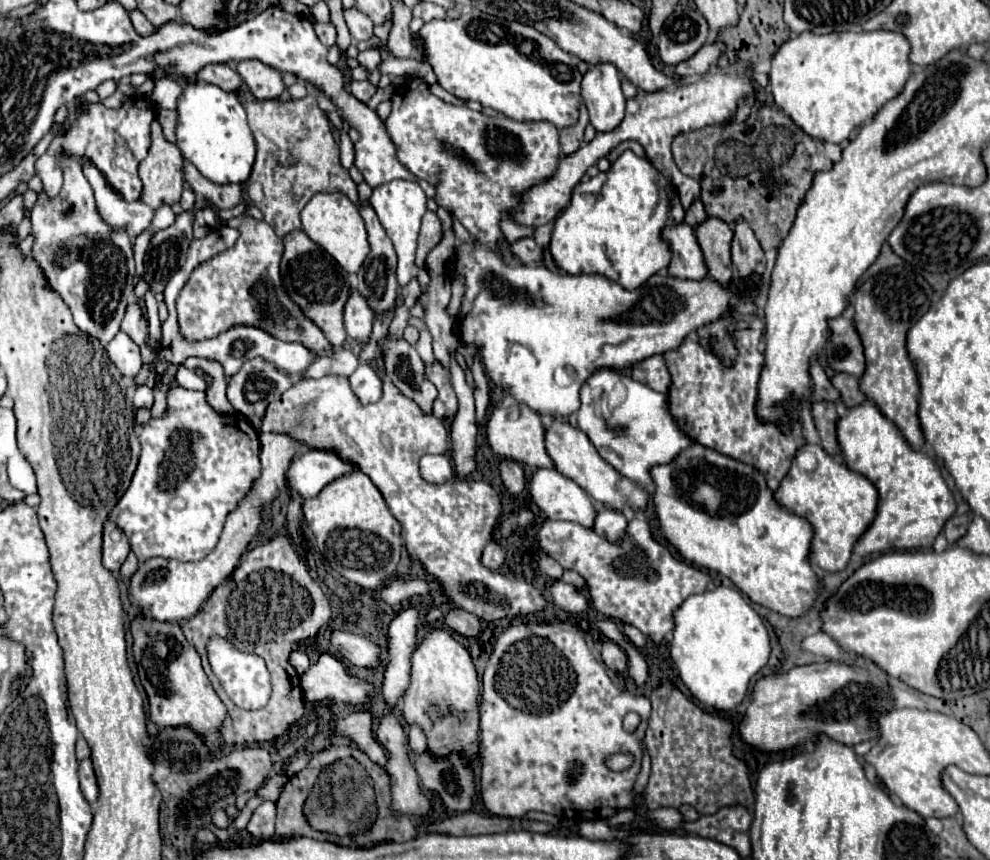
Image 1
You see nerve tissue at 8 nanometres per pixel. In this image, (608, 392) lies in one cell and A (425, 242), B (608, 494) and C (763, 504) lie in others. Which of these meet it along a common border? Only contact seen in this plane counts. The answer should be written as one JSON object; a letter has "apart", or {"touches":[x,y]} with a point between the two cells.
{"A":"apart","B":{"touches":[608,462]},"C":{"touches":[667,463]}}

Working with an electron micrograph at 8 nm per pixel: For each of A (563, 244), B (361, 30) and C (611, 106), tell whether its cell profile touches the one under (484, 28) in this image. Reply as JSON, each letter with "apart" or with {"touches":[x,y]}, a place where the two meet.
{"A":"apart","B":"apart","C":{"touches":[580,89]}}

